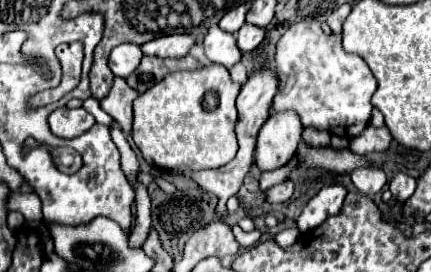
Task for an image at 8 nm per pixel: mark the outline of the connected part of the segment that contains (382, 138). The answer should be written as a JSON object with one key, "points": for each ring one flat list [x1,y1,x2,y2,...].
{"points":[[368,126,358,138,350,140,350,148,358,154,368,154,374,150,386,150,390,140,392,140,392,136,390,136,386,126,382,126,382,128]]}

